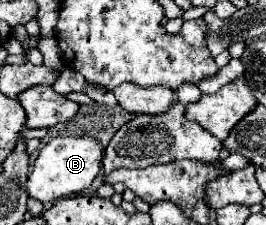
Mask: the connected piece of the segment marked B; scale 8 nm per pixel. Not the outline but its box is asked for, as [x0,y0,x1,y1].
[26,138,102,204]

